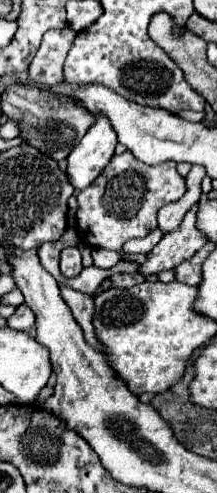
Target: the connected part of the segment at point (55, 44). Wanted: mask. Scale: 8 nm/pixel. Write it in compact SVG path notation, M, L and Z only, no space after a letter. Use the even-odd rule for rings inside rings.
M69 26L51 29L43 36L43 43L29 66L29 79L39 85L53 87L63 83L63 65L77 33Z

